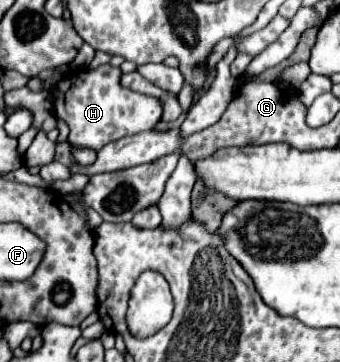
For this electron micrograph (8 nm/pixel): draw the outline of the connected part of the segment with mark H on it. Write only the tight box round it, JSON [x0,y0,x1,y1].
[53,65,161,149]

